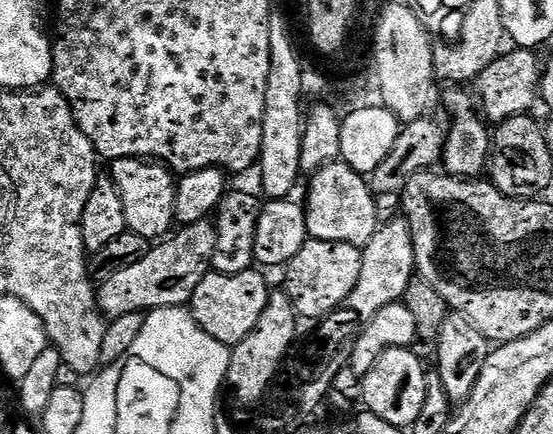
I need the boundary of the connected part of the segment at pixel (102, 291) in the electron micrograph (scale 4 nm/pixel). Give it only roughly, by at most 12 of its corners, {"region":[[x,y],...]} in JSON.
{"region":[[206,220],[98,286],[108,314],[188,304],[211,269]]}

